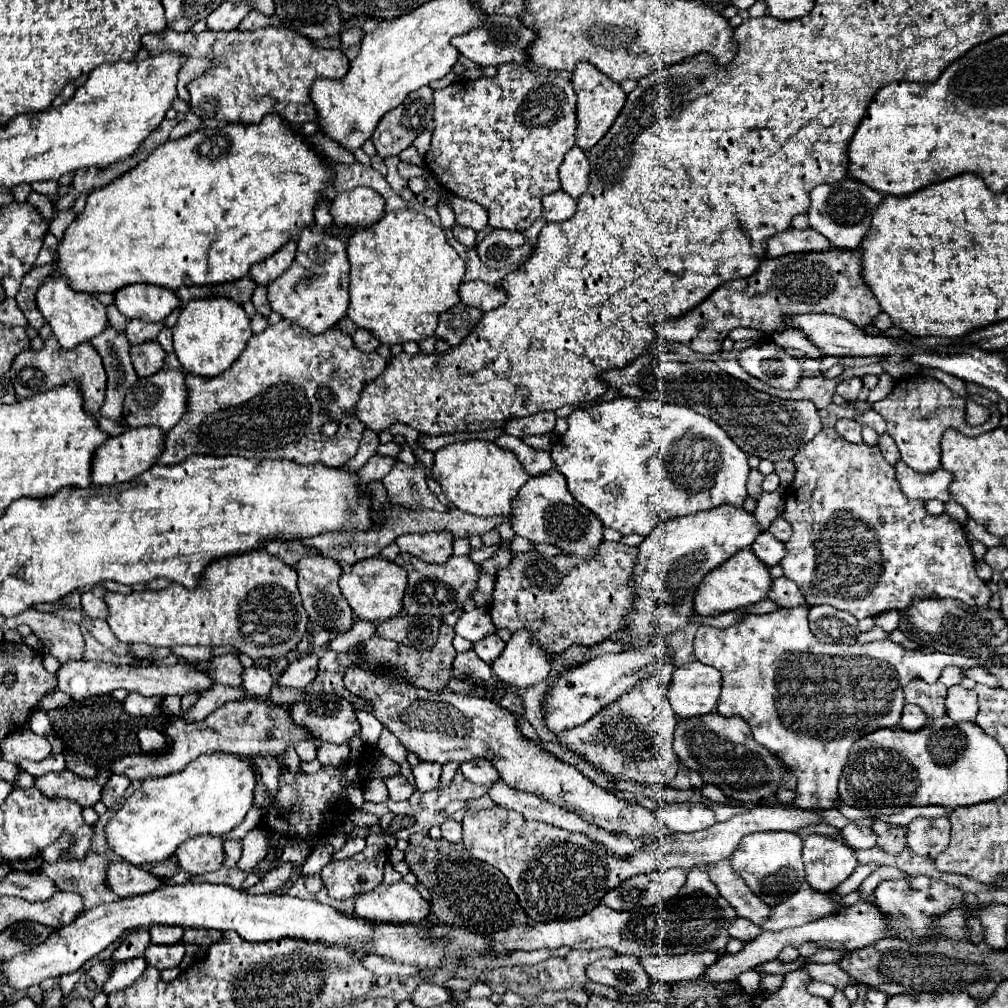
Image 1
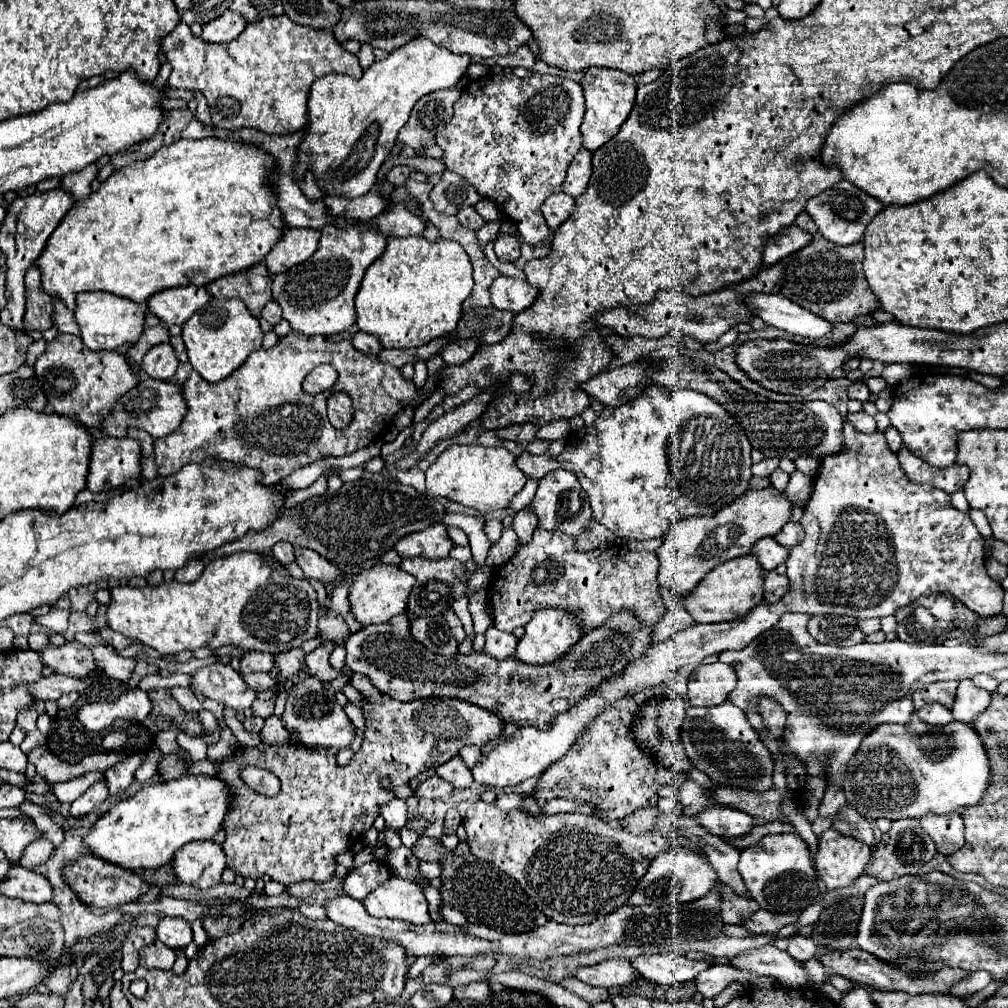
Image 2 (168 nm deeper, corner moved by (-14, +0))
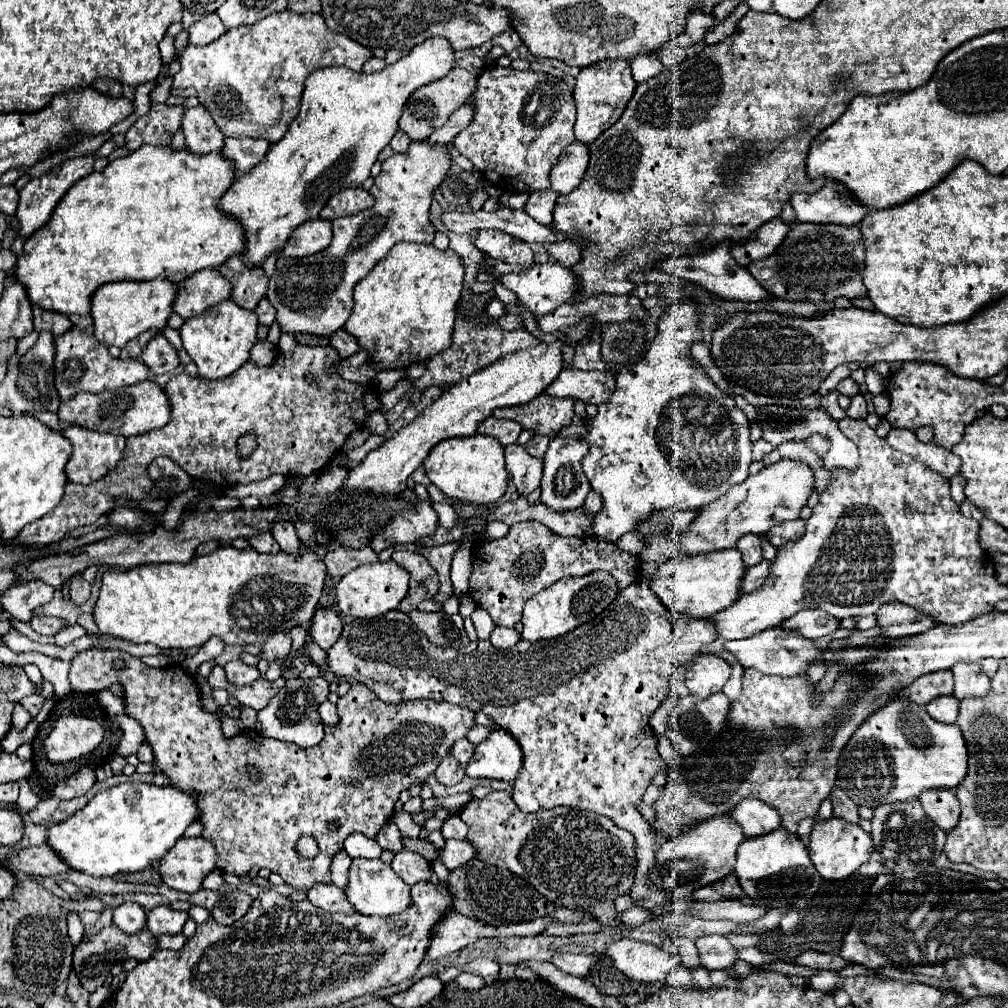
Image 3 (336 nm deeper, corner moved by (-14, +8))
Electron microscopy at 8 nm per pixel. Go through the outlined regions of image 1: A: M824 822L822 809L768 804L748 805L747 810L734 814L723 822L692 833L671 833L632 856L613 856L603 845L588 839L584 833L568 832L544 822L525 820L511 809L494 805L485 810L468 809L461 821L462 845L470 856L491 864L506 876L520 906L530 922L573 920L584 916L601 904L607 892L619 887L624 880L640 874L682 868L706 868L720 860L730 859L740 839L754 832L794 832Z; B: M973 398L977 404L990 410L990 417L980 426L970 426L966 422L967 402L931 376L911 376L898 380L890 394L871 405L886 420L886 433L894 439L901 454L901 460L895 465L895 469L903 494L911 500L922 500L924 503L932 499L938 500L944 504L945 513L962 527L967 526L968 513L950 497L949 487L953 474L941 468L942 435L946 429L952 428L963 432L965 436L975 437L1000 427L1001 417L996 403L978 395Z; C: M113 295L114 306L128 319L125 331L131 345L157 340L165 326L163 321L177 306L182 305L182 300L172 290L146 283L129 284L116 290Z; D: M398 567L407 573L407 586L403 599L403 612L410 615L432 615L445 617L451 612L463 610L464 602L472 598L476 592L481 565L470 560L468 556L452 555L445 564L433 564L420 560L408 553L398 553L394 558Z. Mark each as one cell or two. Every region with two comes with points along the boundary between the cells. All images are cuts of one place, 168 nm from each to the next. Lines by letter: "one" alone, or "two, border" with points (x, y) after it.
A: one
B: two, border (901, 460), (915, 471), (921, 473), (928, 473), (940, 467)
C: two, border (128, 320), (138, 318), (148, 322), (162, 322)
D: one

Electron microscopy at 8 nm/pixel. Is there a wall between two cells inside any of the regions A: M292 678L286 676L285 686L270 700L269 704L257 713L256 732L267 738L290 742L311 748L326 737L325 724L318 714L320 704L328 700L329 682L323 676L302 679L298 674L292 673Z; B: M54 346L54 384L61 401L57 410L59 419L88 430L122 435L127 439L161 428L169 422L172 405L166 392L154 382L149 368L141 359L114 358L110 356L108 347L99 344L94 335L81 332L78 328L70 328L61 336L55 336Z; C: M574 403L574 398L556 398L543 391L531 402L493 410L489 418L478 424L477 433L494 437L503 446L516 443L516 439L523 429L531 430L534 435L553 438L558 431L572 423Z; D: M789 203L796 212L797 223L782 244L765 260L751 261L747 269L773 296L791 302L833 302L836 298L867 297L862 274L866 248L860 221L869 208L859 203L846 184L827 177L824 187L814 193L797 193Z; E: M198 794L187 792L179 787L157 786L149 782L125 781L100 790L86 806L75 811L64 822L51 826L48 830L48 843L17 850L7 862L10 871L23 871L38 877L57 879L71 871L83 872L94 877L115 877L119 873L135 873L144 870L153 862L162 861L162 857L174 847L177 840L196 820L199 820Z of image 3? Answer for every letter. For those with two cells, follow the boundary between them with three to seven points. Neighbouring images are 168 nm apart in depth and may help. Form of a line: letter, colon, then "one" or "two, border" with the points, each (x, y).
A: one
B: two, border (151, 378), (149, 377), (117, 388), (104, 388), (97, 392), (81, 391), (61, 402)
C: two, border (491, 415), (497, 418), (514, 419), (523, 428)
D: two, border (797, 223), (805, 221), (858, 225)
E: two, border (46, 843), (60, 856), (71, 870)

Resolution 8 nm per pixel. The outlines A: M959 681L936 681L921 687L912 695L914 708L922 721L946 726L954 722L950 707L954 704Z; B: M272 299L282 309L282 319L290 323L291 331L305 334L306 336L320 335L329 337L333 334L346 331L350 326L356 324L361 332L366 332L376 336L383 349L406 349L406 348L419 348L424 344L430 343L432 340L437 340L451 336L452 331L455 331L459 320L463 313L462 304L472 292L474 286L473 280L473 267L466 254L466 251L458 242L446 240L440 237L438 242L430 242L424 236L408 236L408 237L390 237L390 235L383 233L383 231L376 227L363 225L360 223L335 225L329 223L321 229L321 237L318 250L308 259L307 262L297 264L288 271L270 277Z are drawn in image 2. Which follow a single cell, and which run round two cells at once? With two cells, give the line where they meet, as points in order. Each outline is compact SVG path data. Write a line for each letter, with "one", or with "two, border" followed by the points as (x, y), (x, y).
A: two, border (949, 708), (941, 703), (931, 702), (916, 710)
B: two, border (390, 237), (383, 252), (363, 273), (354, 297), (355, 323)

